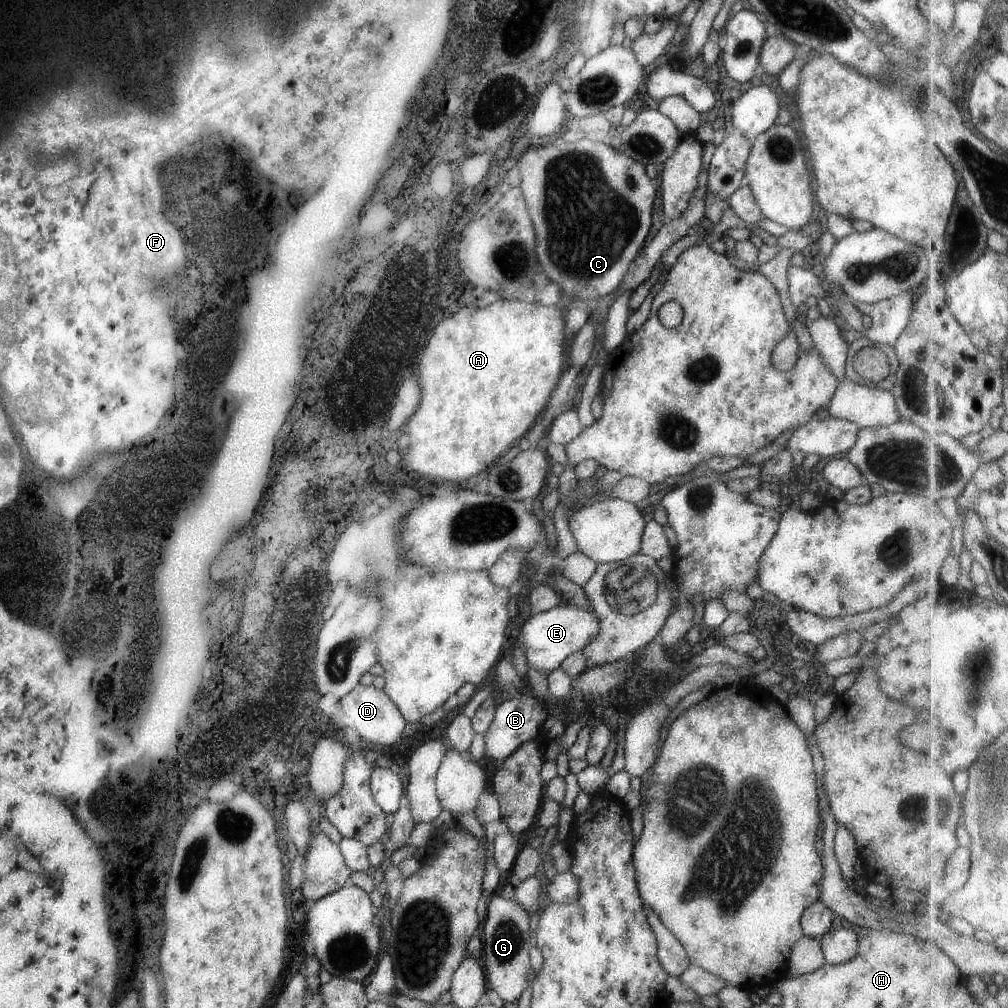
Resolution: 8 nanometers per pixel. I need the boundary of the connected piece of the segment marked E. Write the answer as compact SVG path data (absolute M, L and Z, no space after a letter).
M559 604L546 611L532 614L519 628L516 645L525 648L528 667L549 672L560 666L561 661L582 648L598 633L598 618L589 609L576 605Z

